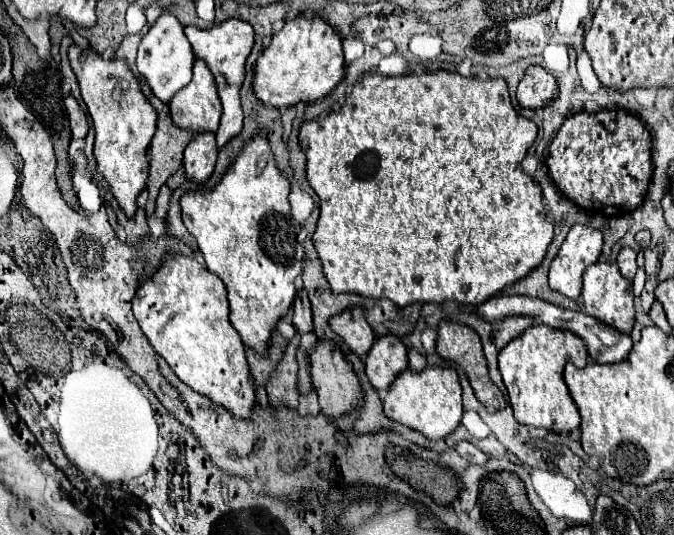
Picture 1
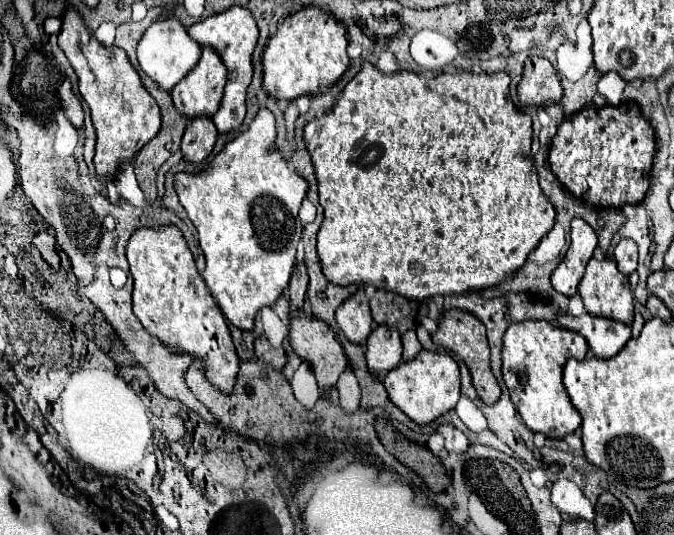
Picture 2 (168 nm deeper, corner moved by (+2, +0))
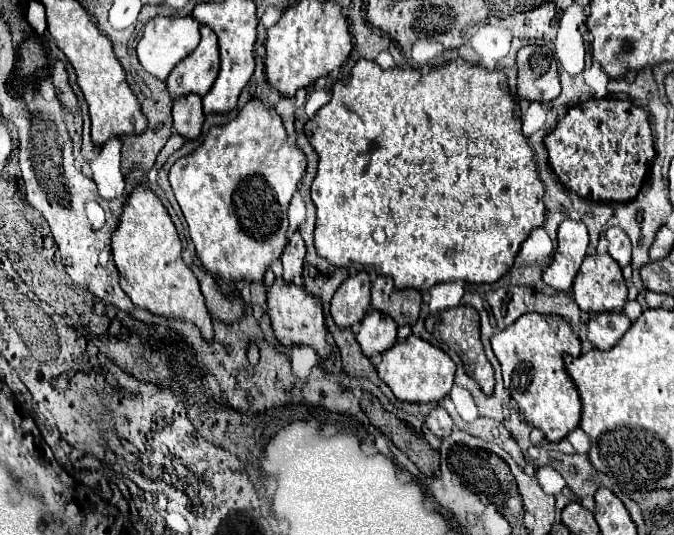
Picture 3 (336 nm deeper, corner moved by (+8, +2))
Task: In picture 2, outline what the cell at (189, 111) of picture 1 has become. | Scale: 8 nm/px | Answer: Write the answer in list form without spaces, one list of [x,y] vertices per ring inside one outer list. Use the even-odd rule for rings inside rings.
[[[203,48],[195,70],[181,78],[171,90],[175,108],[187,118],[213,116],[219,110],[225,80],[227,70],[219,54],[213,48]]]

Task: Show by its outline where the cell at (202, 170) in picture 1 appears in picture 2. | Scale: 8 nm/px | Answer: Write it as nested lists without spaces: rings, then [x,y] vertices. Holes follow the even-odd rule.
[[[189,118],[183,142],[181,142],[181,152],[187,162],[203,162],[217,140],[217,128],[213,126],[211,118]]]

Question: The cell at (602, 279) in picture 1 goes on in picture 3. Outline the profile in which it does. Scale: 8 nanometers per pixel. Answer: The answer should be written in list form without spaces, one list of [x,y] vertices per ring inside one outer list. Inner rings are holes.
[[[609,254],[585,256],[573,282],[573,298],[583,312],[623,310],[627,286],[619,264]]]

